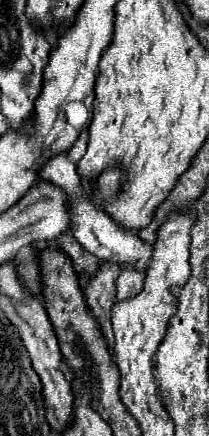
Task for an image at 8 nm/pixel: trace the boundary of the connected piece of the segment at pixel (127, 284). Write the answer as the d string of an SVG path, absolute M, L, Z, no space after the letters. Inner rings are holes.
M122 270L122 274L116 280L116 298L124 300L142 290L144 284L144 274L140 270Z

